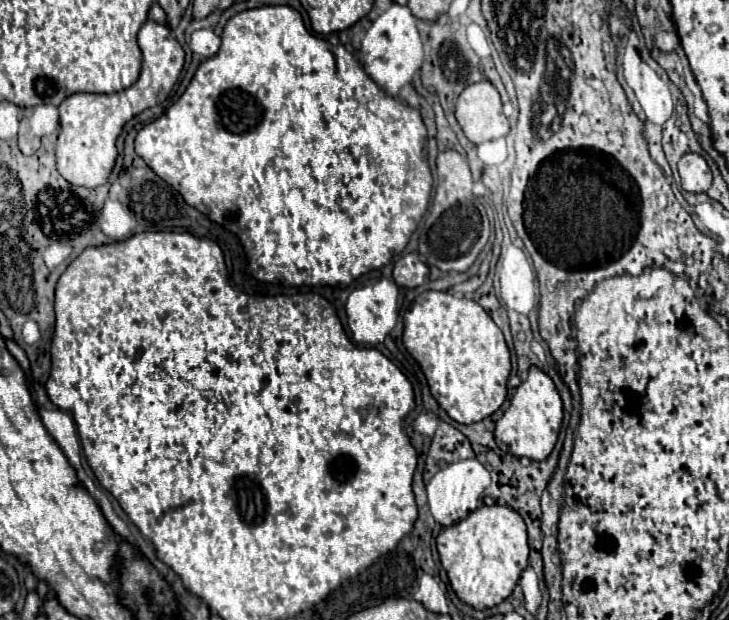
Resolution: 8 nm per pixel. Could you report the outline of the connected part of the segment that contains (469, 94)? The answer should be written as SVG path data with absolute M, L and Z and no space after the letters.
M479 81L463 89L457 99L455 117L465 137L479 145L509 133L509 121L501 111L503 107L497 89L489 81Z

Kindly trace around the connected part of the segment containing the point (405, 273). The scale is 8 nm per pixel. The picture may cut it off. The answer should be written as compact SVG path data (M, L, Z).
M405 253L393 267L393 279L399 287L415 289L429 279L429 267L427 263L419 261L419 253Z

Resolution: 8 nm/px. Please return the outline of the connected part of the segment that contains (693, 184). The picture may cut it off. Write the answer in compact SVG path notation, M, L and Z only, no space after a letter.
M687 153L681 157L679 175L681 175L681 187L689 193L707 193L713 179L705 159L695 153Z

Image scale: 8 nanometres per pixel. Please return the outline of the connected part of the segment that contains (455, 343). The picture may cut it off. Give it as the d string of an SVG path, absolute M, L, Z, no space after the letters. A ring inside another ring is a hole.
M425 291L405 313L403 345L427 377L431 395L447 415L463 425L493 415L507 397L511 353L501 329L485 309L447 291Z

